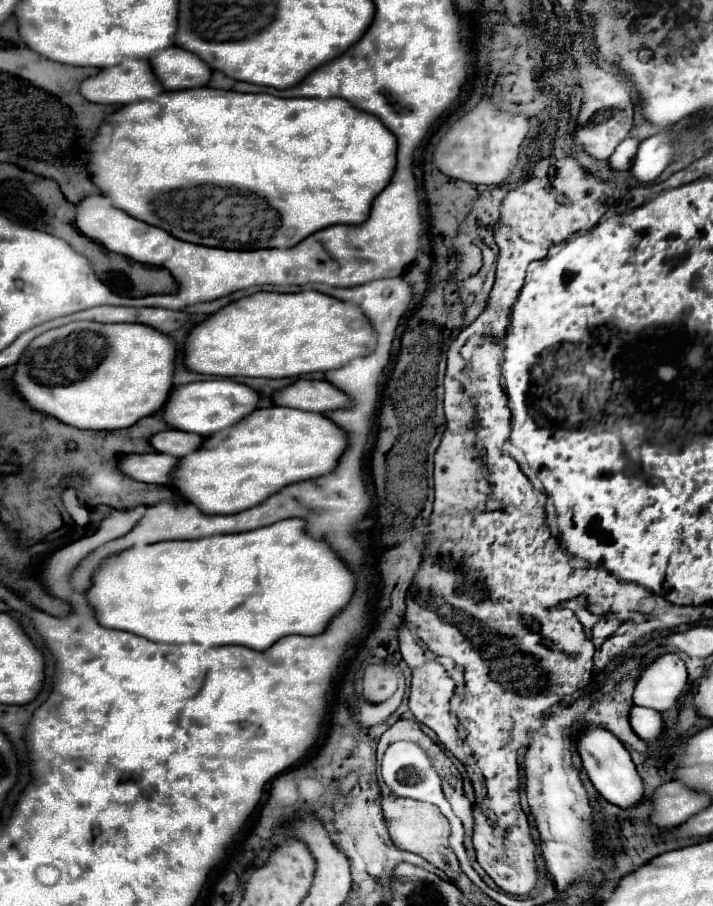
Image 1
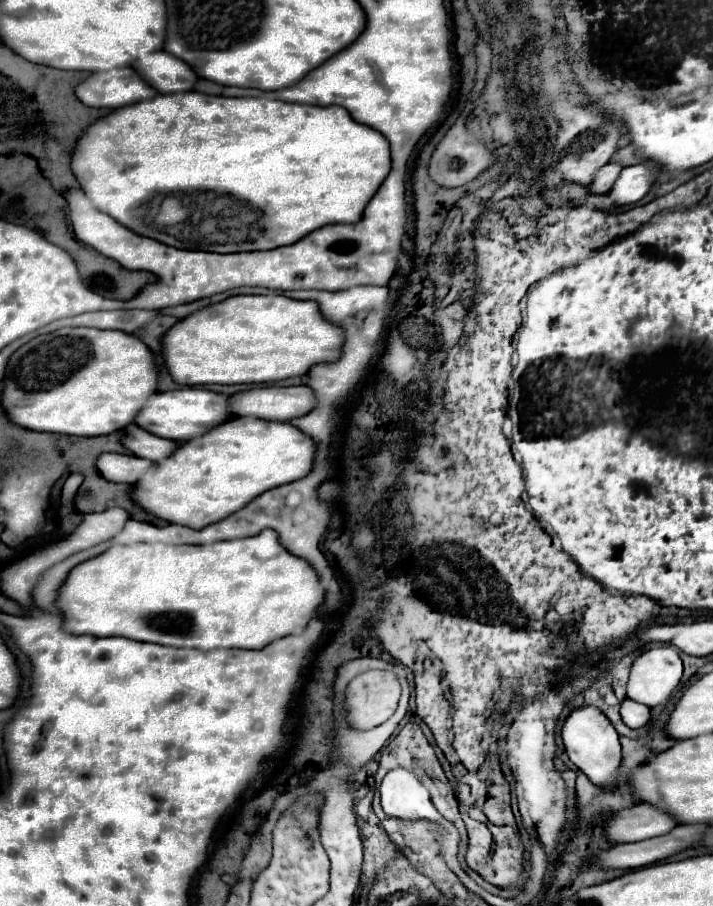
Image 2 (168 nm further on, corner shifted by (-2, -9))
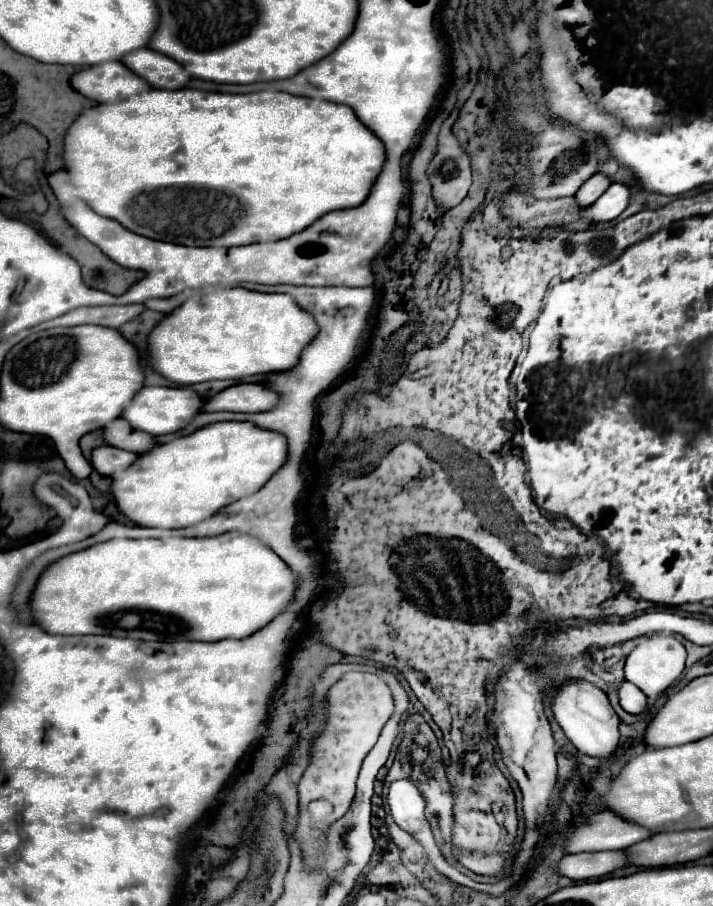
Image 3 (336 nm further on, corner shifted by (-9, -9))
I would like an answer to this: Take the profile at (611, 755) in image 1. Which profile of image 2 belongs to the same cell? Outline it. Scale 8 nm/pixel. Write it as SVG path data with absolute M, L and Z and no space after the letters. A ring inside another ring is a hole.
M579 707L575 709L567 719L561 729L561 737L565 743L565 751L569 759L581 769L593 785L599 789L611 791L617 781L617 771L621 767L621 745L619 745L619 735L615 727L609 723L609 719L597 709L597 707Z

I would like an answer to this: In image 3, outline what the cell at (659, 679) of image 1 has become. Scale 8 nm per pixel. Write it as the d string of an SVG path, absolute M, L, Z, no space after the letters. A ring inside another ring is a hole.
M656 633L652 637L640 639L634 651L630 651L630 655L626 657L624 673L630 683L638 685L648 697L652 697L652 695L660 695L662 691L666 691L680 677L680 673L684 671L684 661L686 661L684 645L670 635Z

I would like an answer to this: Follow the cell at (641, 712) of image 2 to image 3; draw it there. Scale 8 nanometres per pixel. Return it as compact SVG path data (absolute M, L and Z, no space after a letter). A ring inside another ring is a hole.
M630 681L622 683L622 687L618 689L618 699L620 699L620 705L632 715L638 715L646 707L646 695Z

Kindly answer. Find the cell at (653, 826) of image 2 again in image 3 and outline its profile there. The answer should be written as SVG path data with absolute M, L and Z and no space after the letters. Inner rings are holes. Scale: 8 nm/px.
M600 811L576 827L564 841L566 853L618 851L648 839L652 833L636 823L624 821L612 811Z

